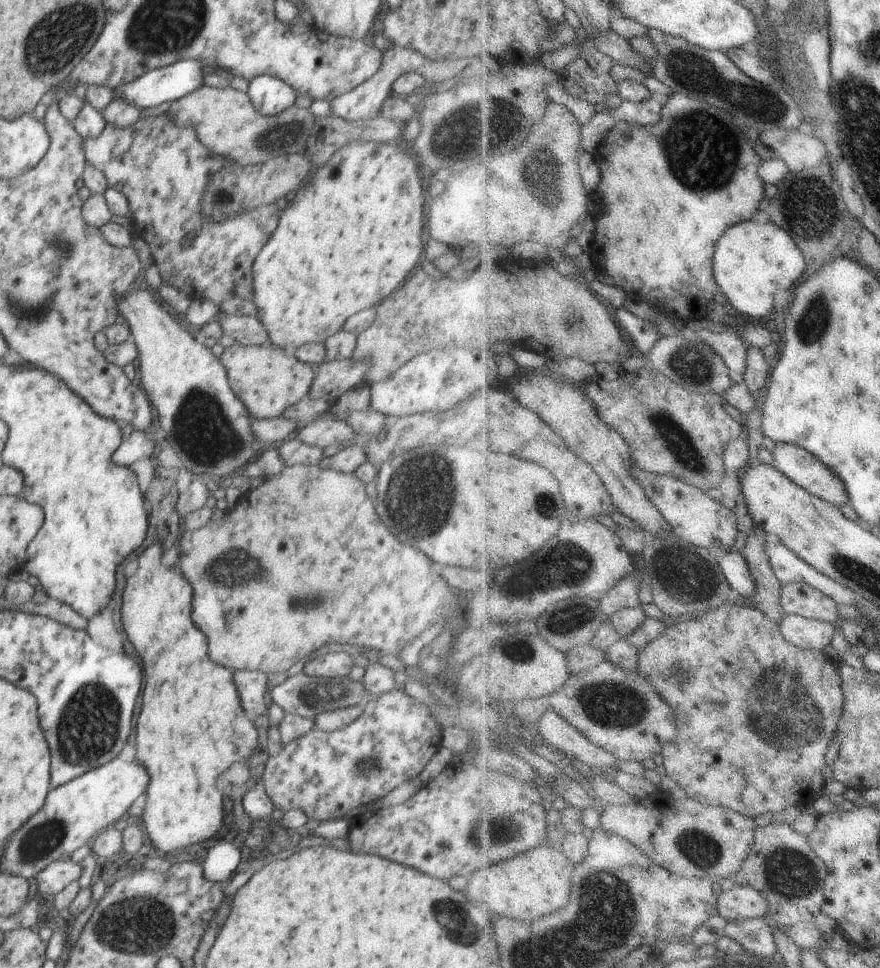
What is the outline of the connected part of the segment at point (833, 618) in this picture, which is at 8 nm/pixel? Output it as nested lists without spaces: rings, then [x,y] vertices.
[[[808,583],[785,585],[781,605],[787,614],[796,613],[817,621],[838,625],[841,620],[838,603],[820,589]]]

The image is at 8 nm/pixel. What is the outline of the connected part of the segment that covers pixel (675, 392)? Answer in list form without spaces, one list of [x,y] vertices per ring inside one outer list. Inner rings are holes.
[[[651,365],[634,373],[624,372],[614,381],[603,380],[600,376],[598,380],[587,384],[585,391],[596,401],[603,419],[624,435],[631,446],[634,460],[646,470],[675,476],[704,492],[719,489],[724,484],[727,476],[727,448],[734,439],[740,438],[740,433],[744,430],[740,422],[728,412],[724,395],[692,392]]]

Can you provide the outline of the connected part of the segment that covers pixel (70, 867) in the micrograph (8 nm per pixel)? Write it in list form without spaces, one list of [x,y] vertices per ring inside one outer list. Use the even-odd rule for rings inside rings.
[[[64,858],[49,864],[35,878],[38,883],[38,894],[58,894],[68,884],[78,881],[82,874],[82,865],[75,863],[70,858]]]

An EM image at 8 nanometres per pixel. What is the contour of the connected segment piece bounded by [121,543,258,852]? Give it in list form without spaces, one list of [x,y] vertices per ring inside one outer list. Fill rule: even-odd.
[[[156,543],[138,558],[138,568],[126,582],[121,621],[144,668],[142,706],[136,718],[136,758],[144,764],[144,768],[148,768],[150,782],[144,794],[141,822],[154,850],[172,852],[218,834],[224,824],[224,798],[214,786],[214,780],[234,762],[244,762],[257,753],[258,732],[240,708],[232,672],[212,664],[208,658],[206,636],[190,620],[192,588],[180,574],[162,566],[163,553],[164,545]]]

